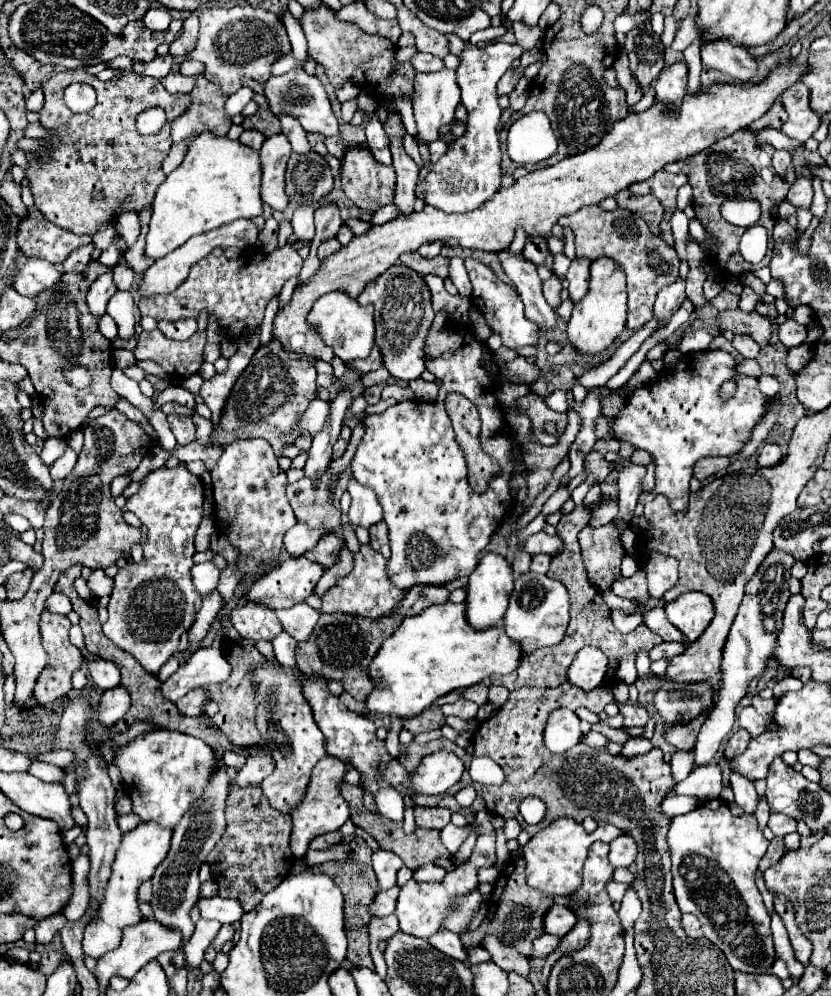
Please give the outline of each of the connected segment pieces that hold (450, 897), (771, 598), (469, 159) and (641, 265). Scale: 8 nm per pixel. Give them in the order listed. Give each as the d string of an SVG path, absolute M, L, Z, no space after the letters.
M494 833L478 837L470 859L462 865L456 865L456 869L448 871L446 877L438 883L416 883L414 879L410 879L404 887L400 887L400 897L398 897L398 905L396 905L396 915L400 919L400 931L420 937L420 939L430 939L434 933L438 933L442 929L444 919L450 915L450 911L454 911L454 903L460 897L466 897L474 889L478 889L478 885L480 885L478 871L488 869L496 863L494 841L496 841Z
M772 549L768 553L768 559L764 559L764 563L760 565L760 571L756 571L756 575L752 577L752 581L748 583L746 595L740 603L738 615L732 623L728 641L724 645L722 651L722 667L720 667L720 675L722 675L722 683L718 689L718 701L716 707L708 713L696 745L694 745L694 767L702 767L708 765L712 761L712 757L718 753L722 741L728 737L728 733L734 727L736 721L736 707L740 705L740 701L746 697L748 693L748 685L752 679L760 677L766 667L768 661L776 649L776 635L780 633L782 627L782 619L784 619L784 607L790 599L790 567L792 567L792 555L786 555L784 551L776 551Z
M502 41L492 43L486 49L478 49L466 43L464 53L460 55L460 67L456 69L458 87L462 89L462 105L468 109L466 133L448 147L448 151L434 163L426 179L418 183L416 197L420 197L426 205L432 205L446 213L472 211L500 189L502 149L498 139L498 123L502 107L498 103L496 87L510 63L518 59L522 51L524 49L520 49L518 45Z
M582 207L580 211L560 219L560 225L568 225L574 231L576 255L580 259L600 259L608 257L614 259L626 273L628 279L628 323L630 331L644 327L652 319L652 307L656 295L662 287L676 283L680 261L676 251L662 239L652 235L646 221L640 215L634 215L628 209L604 211L596 207Z

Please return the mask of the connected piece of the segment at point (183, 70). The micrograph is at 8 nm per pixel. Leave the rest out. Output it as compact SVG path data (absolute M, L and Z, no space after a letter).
M186 60L180 66L180 73L187 77L204 75L205 66L201 62L195 60Z

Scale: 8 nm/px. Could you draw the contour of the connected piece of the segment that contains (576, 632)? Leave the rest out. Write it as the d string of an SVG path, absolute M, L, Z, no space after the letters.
M576 503L576 509L570 515L564 515L560 523L556 525L558 535L564 539L564 551L552 557L548 577L558 579L568 589L568 595L570 595L570 625L568 625L564 639L576 641L578 645L596 645L604 651L608 659L622 659L626 653L648 651L656 647L658 643L662 643L662 639L654 631L650 631L646 625L640 625L632 635L622 635L620 631L616 631L610 619L610 609L604 603L600 589L588 581L586 567L580 555L580 543L578 543L578 531L588 525L588 519L590 519L590 513L582 507L582 503Z

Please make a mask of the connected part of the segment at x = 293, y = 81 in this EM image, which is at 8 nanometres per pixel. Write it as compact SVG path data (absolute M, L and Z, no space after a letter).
M296 67L280 77L270 77L264 83L264 87L266 87L264 95L268 97L270 111L274 115L288 113L288 115L294 115L306 131L316 131L316 133L322 133L324 137L342 137L342 133L338 129L338 119L334 117L334 113L330 109L330 101L328 101L328 95L322 87L322 83L314 75L306 75L302 67Z

